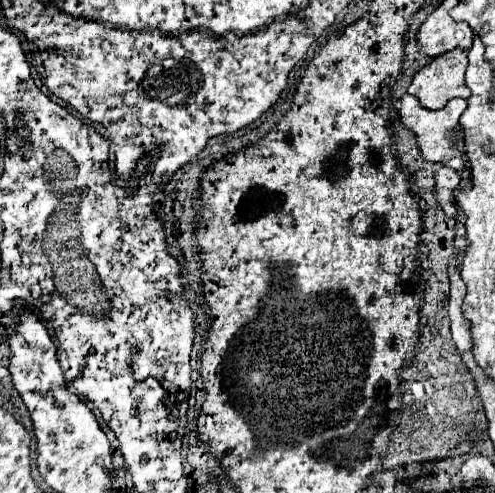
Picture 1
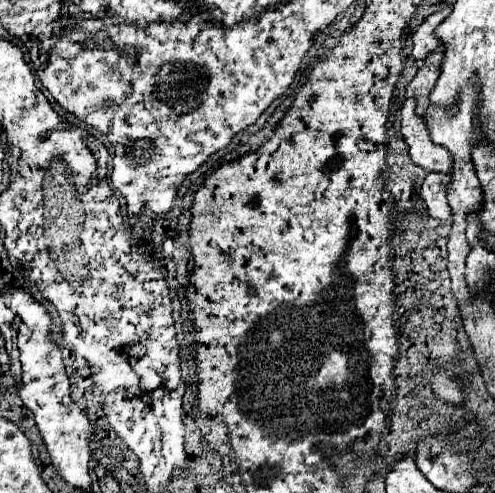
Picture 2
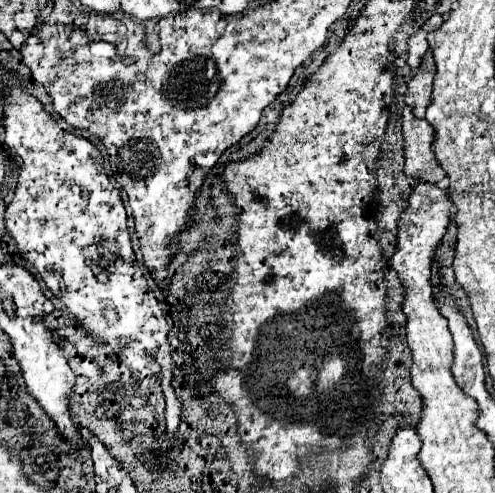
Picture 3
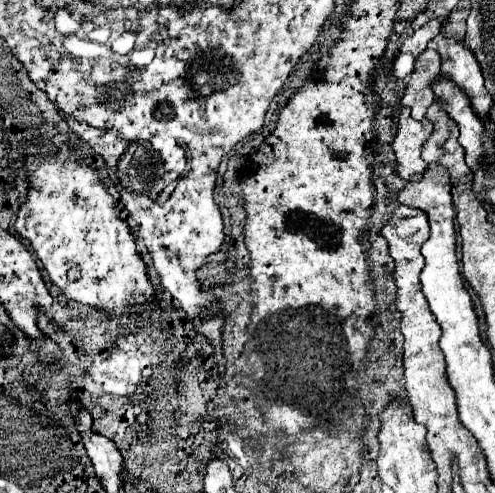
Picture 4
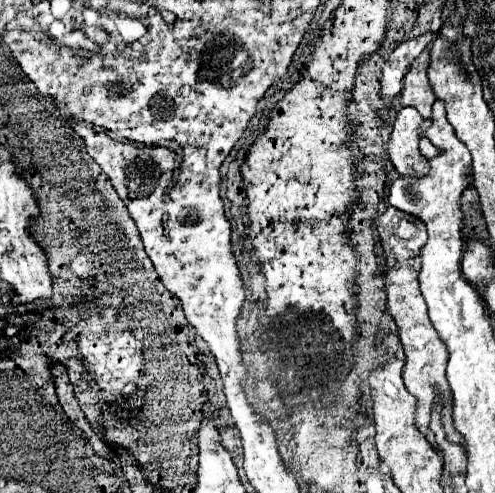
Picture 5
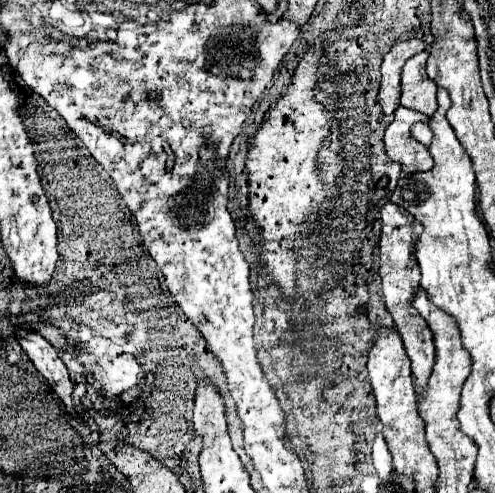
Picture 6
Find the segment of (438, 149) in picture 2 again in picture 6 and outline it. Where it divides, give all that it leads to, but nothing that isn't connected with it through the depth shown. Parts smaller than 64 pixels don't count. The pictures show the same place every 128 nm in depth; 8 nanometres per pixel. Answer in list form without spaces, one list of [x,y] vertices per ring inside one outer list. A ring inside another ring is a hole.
[[[400,106],[394,112],[394,120],[390,122],[390,126],[386,128],[386,134],[384,134],[386,154],[390,160],[394,160],[402,166],[404,174],[424,172],[424,170],[432,168],[430,152],[418,140],[414,140],[410,134],[410,126],[414,122],[430,122],[430,118],[420,112]]]

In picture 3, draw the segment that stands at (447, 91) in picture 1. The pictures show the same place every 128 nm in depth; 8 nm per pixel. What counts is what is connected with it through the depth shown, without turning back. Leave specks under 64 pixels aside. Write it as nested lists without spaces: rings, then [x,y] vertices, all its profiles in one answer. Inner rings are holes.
[[[428,50],[422,58],[422,64],[416,72],[416,76],[408,82],[408,92],[406,92],[406,104],[412,106],[414,114],[418,118],[424,118],[424,112],[428,108],[428,98],[432,94],[432,80],[436,74],[436,66],[434,66],[434,56]]]

